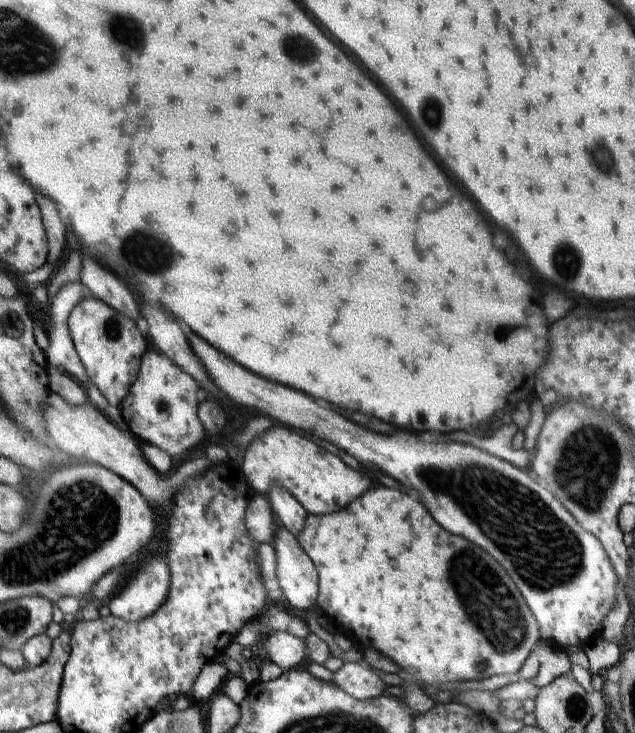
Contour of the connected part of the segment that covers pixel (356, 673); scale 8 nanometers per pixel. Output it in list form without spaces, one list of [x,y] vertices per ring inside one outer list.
[[[359,662],[344,663],[335,672],[333,683],[358,700],[370,700],[385,694],[387,685],[374,668],[367,668]]]

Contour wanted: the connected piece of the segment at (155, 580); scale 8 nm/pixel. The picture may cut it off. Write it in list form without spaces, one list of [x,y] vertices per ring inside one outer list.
[[[152,556],[142,563],[108,604],[111,615],[126,622],[152,616],[162,606],[170,590],[170,571],[162,558]]]

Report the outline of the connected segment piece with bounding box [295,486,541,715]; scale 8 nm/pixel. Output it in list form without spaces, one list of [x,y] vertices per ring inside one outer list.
[[[376,486],[376,488],[370,488],[358,500],[350,502],[344,510],[338,510],[338,512],[331,512],[326,515],[308,513],[302,532],[295,536],[308,558],[314,563],[319,576],[317,604],[325,612],[325,615],[319,614],[319,624],[325,628],[329,620],[334,622],[340,632],[352,640],[362,653],[366,648],[374,648],[376,652],[380,652],[386,658],[390,658],[400,670],[407,672],[411,679],[406,680],[406,683],[401,686],[402,692],[404,692],[402,699],[415,715],[426,714],[435,705],[434,701],[418,686],[418,682],[424,682],[424,684],[454,684],[454,682],[459,682],[462,685],[475,686],[479,681],[484,678],[490,678],[490,676],[514,674],[519,672],[530,653],[536,650],[536,646],[541,639],[538,622],[532,618],[532,612],[528,610],[524,598],[520,596],[518,588],[514,586],[510,576],[504,572],[504,568],[488,552],[482,552],[482,548],[474,546],[472,542],[468,542],[468,540],[464,540],[460,536],[452,536],[450,532],[446,532],[440,524],[434,522],[430,512],[418,500],[414,500],[410,496],[398,492],[398,490]]]

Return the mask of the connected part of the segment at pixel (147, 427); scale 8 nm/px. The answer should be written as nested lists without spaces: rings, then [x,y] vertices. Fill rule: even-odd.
[[[148,349],[140,360],[138,380],[133,381],[129,395],[118,408],[129,430],[139,440],[157,446],[174,458],[196,448],[206,436],[197,413],[200,390],[196,380],[182,372],[164,353]]]

